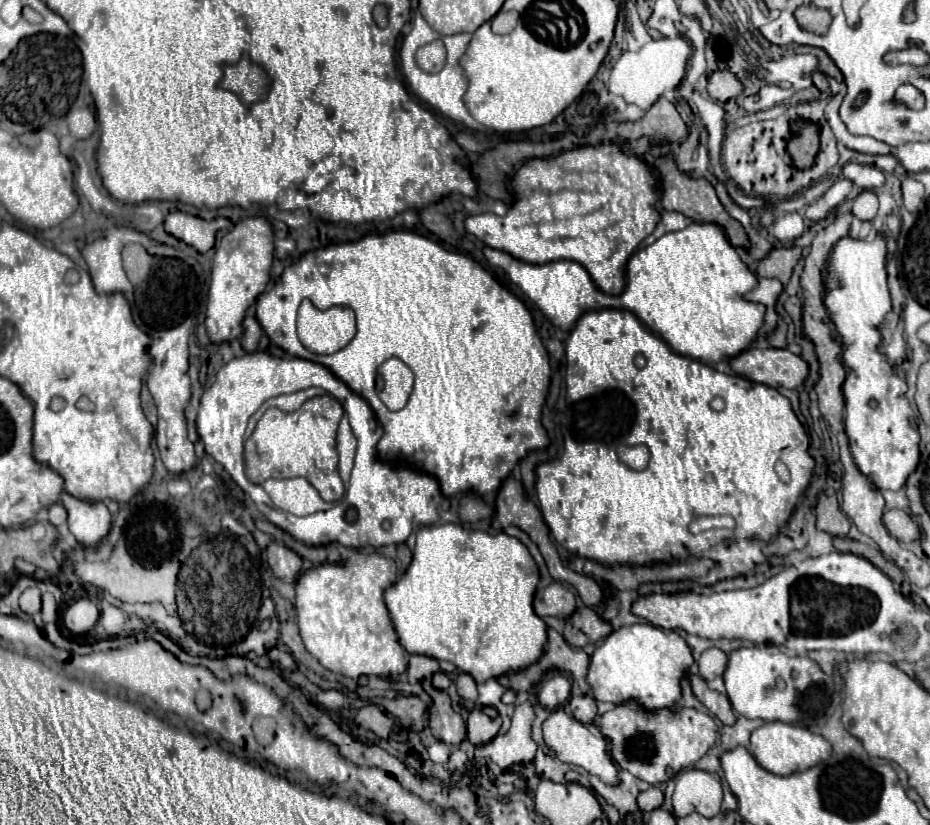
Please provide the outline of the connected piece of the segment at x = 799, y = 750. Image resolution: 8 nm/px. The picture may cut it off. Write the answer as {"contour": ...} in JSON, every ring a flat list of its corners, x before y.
{"contour":[[780,721,766,723,752,731,752,747,750,747,754,759,770,773,774,775,792,775,796,771,806,771,820,761,828,759,832,753,830,743,822,735,814,735,812,731,798,727,798,725,788,725]]}

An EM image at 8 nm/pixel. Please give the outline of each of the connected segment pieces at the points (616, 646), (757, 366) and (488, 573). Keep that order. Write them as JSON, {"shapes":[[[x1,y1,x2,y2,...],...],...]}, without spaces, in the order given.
{"shapes":[[[636,623,612,631,606,641,596,647,586,681,590,683,596,701,622,705,632,699,640,701,644,709,676,709,682,697,680,683,688,679,692,663,692,647,676,631,650,623]],[[748,349,732,359,732,369,750,381,796,389,808,377,808,363,788,349]],[[458,523,426,525,416,531,416,547,410,567,384,593,384,601,398,633,398,641,408,653,450,661,482,685,504,673,526,669,532,661,542,657,544,645,548,643,548,627,532,609,538,581,536,561,520,539,502,531,490,535,486,531,464,529]]]}

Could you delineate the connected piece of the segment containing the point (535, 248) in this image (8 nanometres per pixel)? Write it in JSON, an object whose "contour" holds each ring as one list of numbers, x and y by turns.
{"contour":[[610,143,598,147,578,147,552,159,532,159,516,171,512,177,512,189,516,201,504,217,496,217,494,213,468,217,466,231,482,239,486,245,506,251,526,263,542,265,560,259,576,261,586,267,594,283,604,293,622,293,624,265,628,257,634,253,638,243,654,231,660,219,658,211,654,209,658,177,644,161,628,155,628,145]]}

